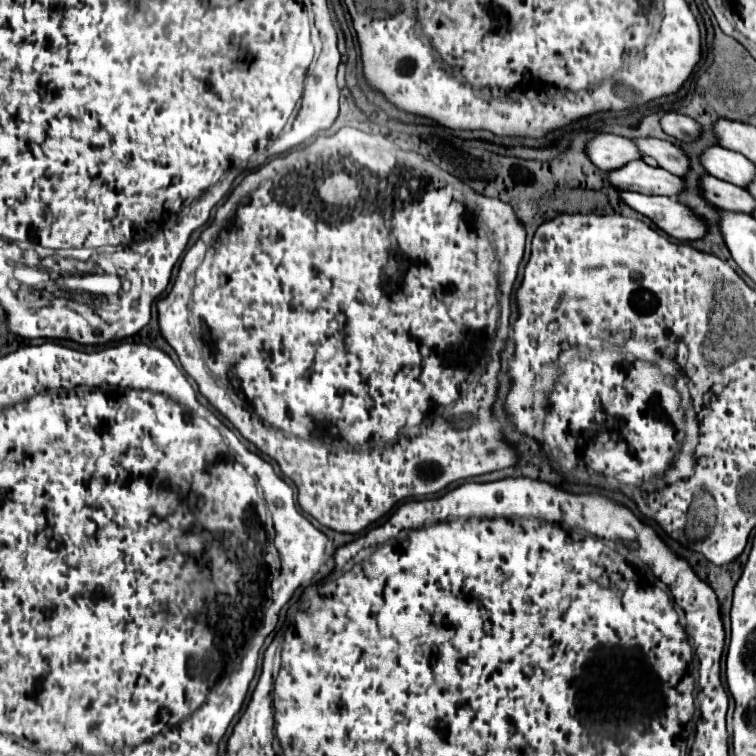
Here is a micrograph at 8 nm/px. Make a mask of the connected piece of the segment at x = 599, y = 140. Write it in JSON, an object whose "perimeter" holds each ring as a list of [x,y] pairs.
{"perimeter":[[[604,132],[594,134],[594,138],[586,142],[584,154],[594,166],[606,172],[610,168],[620,168],[628,164],[628,160],[640,158],[640,154],[636,152],[636,148],[632,148],[632,142],[628,138],[616,134],[604,134]]]}

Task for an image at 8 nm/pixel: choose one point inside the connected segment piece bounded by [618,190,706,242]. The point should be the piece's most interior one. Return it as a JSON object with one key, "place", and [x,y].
{"place":[677,220]}

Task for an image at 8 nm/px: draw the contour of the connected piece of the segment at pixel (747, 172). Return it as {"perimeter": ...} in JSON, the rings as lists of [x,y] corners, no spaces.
{"perimeter":[[[708,146],[700,154],[700,162],[706,172],[736,186],[744,186],[748,180],[752,180],[752,162],[738,152],[724,150],[720,146]]]}

